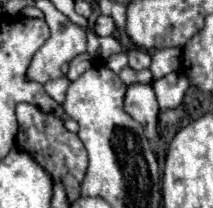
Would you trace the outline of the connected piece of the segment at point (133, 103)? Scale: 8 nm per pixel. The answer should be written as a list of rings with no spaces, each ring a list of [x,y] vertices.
[[[130,84],[124,96],[124,110],[144,126],[152,142],[158,140],[158,100],[152,84]]]

